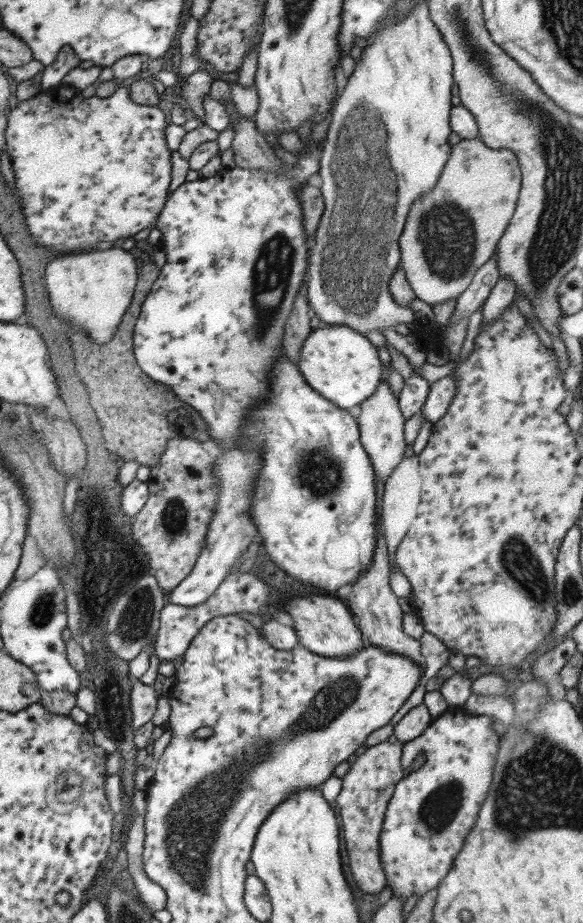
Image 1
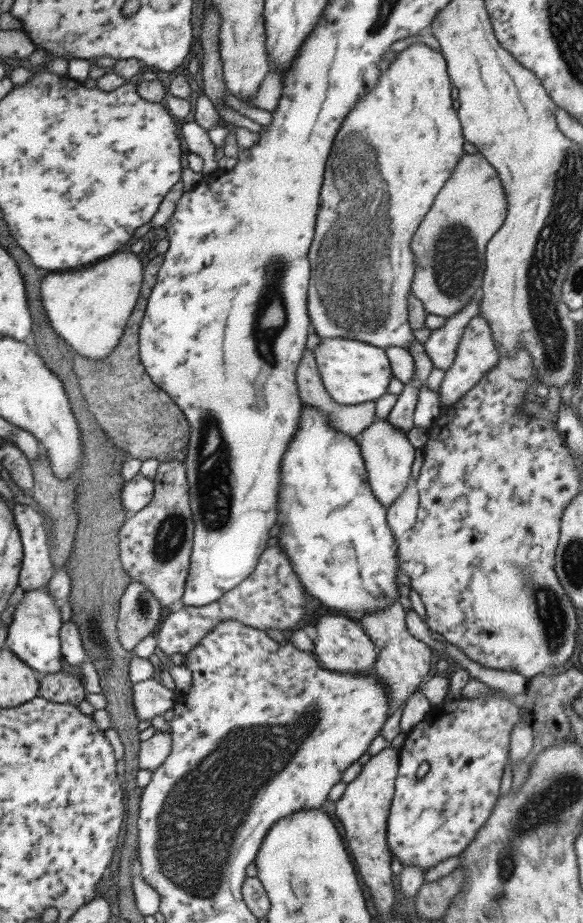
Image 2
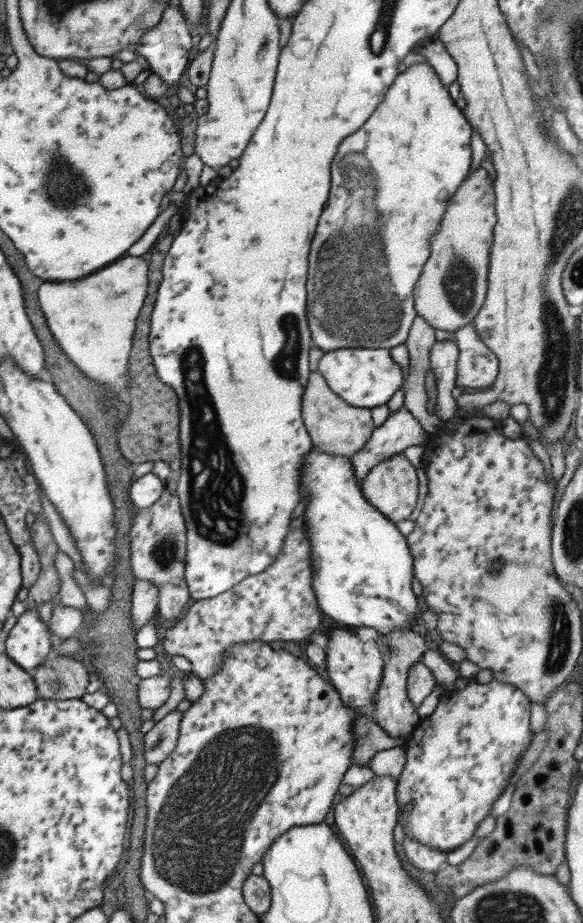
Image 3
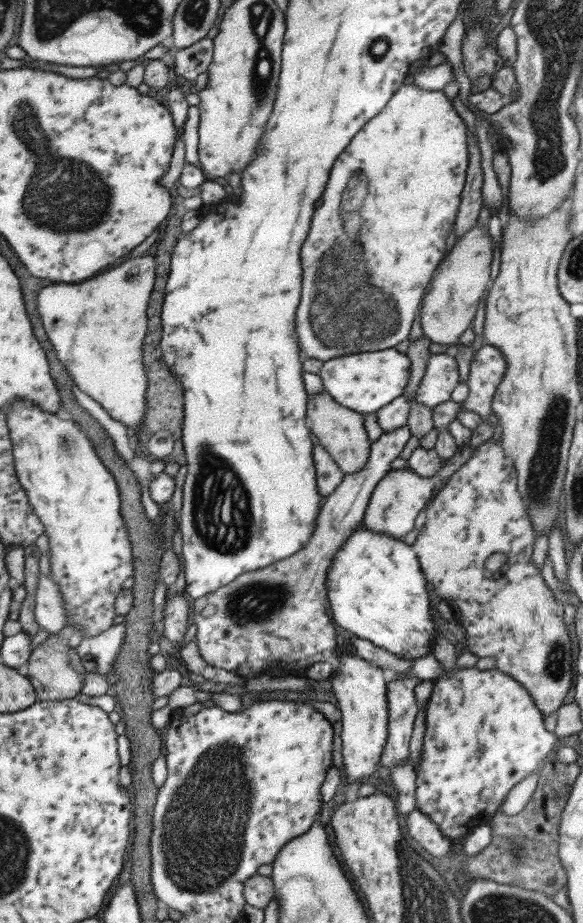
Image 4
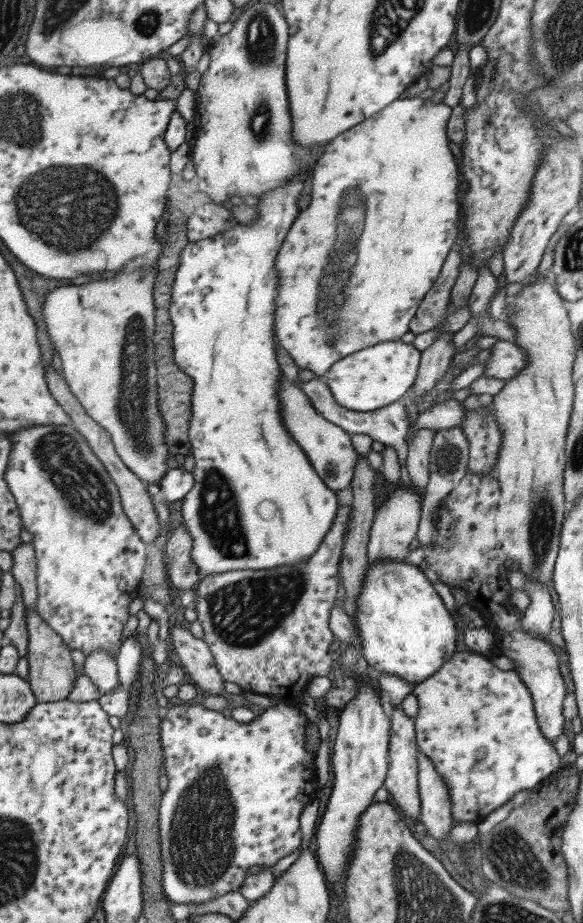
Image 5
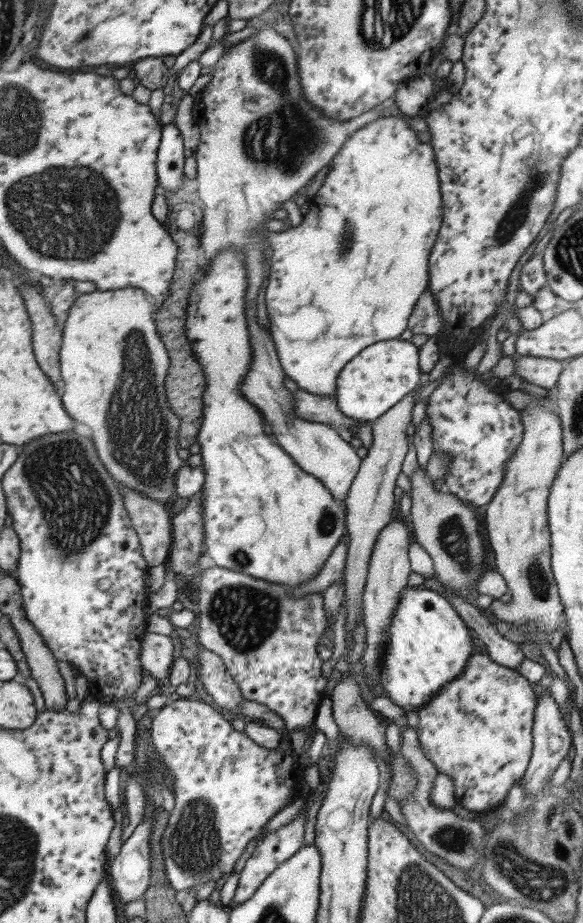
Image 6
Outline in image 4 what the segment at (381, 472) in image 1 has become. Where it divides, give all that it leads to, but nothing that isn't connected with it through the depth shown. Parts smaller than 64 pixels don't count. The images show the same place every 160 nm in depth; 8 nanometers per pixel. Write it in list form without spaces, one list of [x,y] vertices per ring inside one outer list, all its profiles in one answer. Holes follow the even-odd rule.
[[[470,445],[458,446],[455,454],[445,461],[445,466],[430,479],[421,479],[411,469],[389,469],[373,487],[361,523],[370,531],[402,540],[402,536],[413,529],[413,520],[419,510],[429,503],[434,492],[447,483],[453,472],[458,470],[459,465],[465,462],[473,451],[474,447]]]

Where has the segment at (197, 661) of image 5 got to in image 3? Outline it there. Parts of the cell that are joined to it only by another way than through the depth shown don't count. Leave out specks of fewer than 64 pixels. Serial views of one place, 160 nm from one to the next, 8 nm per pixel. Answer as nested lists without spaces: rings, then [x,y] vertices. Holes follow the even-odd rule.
[[[178,482],[167,483],[162,497],[147,510],[139,512],[130,528],[130,566],[136,580],[150,580],[159,587],[159,615],[175,618],[177,612],[187,608],[189,596],[185,580],[185,562],[188,555],[188,528],[185,524],[182,502],[178,495]]]

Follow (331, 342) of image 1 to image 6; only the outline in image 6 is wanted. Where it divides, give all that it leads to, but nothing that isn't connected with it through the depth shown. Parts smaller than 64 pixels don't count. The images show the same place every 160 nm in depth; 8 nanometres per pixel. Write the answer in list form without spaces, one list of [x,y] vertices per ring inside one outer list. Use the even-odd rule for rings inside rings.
[[[380,341],[363,348],[338,372],[334,399],[338,409],[352,419],[372,422],[387,412],[420,382],[417,365],[418,348],[409,341]]]

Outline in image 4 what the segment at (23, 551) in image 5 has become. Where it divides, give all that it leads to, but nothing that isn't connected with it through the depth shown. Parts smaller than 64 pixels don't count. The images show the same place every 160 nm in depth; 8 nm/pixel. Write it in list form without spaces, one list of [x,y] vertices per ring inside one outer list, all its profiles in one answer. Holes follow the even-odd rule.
[[[42,575],[37,591],[35,609],[37,622],[49,632],[56,633],[68,626],[68,610],[60,584],[51,576]]]

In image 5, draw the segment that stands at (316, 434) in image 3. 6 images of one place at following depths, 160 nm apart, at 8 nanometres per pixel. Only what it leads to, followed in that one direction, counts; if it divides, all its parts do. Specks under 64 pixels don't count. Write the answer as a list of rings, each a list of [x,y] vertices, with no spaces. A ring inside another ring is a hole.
[[[359,455],[354,464],[353,480],[351,480],[349,486],[349,489],[352,492],[352,501],[350,502],[350,504],[352,504],[350,509],[351,515],[348,525],[346,526],[346,534],[344,535],[344,543],[338,564],[338,574],[342,579],[343,590],[345,590],[345,595],[343,596],[343,610],[350,618],[353,626],[355,601],[358,599],[357,595],[360,591],[360,586],[363,584],[362,578],[364,572],[368,569],[366,544],[368,541],[370,524],[375,511],[373,484],[374,470],[369,467],[365,457],[366,455]]]

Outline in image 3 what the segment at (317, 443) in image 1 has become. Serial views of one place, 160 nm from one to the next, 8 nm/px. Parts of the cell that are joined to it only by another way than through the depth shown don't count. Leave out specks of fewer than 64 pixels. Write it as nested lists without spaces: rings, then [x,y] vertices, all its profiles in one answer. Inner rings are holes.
[[[317,450],[305,458],[302,468],[302,500],[305,502],[303,523],[311,544],[314,595],[323,614],[347,626],[373,628],[378,641],[393,631],[410,629],[417,619],[417,598],[411,589],[412,558],[404,536],[398,528],[375,510],[355,482],[350,457]]]

